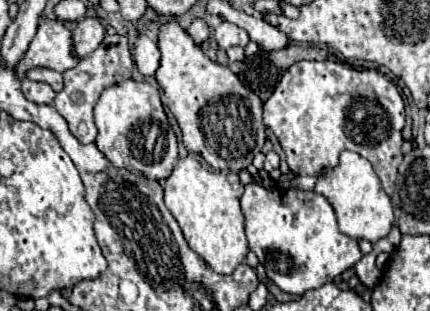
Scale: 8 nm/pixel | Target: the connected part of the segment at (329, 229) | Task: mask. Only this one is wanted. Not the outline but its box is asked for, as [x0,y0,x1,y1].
[242,183,362,295]

